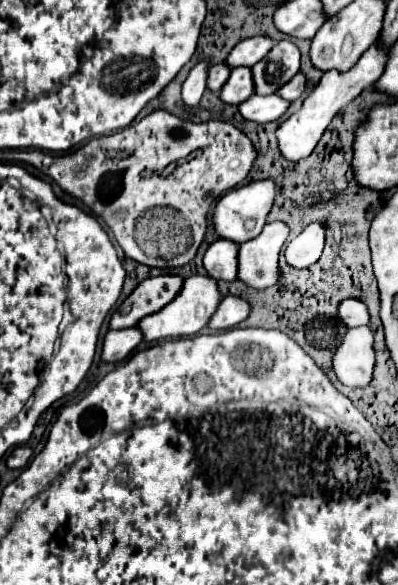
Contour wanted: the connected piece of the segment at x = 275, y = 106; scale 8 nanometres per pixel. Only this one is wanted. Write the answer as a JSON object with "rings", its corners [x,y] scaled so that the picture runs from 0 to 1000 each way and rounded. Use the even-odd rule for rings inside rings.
{"rings":[[[638,161],[638,168],[623,168],[618,174],[598,178],[603,195],[618,205],[633,205],[633,209],[648,209],[648,212],[698,205],[724,188],[724,181],[729,181],[729,174],[714,171],[714,168],[698,168],[693,161],[683,161],[683,164]]]}

